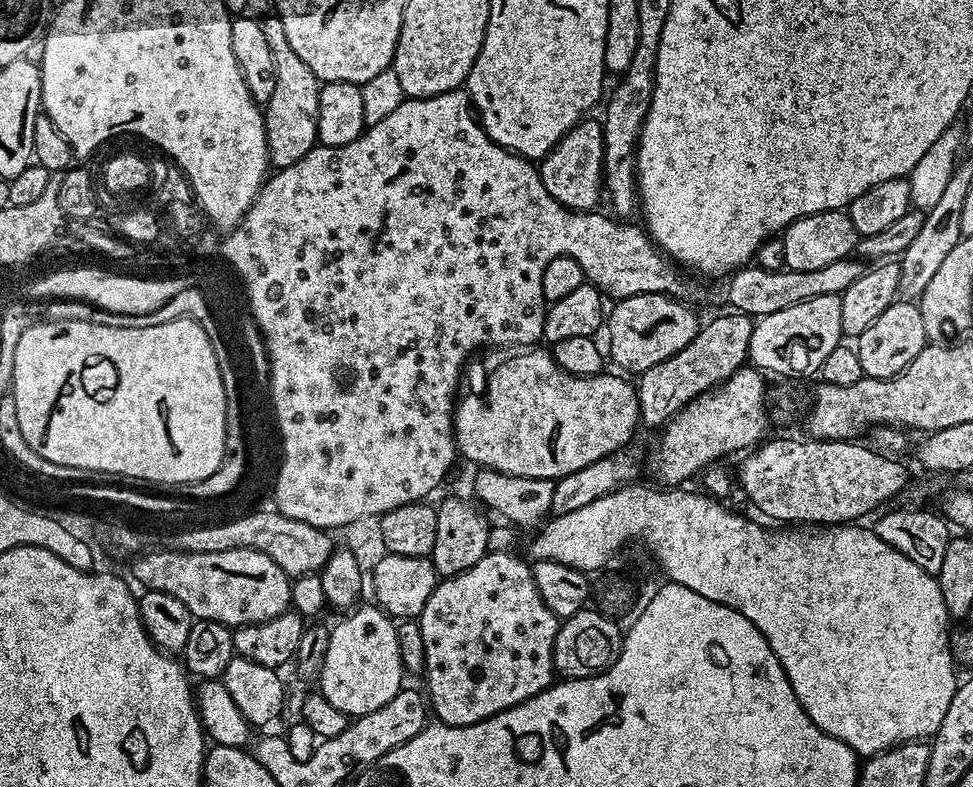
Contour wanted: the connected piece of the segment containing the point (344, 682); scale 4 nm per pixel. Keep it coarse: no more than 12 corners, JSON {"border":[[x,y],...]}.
{"border":[[357,607],[331,625],[318,690],[350,718],[406,679],[393,617]]}

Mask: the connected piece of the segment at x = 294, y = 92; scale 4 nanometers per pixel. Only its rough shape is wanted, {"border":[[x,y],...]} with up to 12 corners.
{"border":[[263,17],[274,94],[263,105],[268,162],[317,147],[322,81],[294,54],[280,17]]}

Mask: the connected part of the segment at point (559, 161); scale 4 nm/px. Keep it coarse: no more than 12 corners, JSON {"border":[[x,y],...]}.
{"border":[[575,124],[539,161],[542,186],[571,212],[604,188],[604,130]]}

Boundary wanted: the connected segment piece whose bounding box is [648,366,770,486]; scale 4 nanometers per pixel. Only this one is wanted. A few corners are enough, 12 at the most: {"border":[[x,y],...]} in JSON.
{"border":[[745,366],[663,425],[653,478],[680,486],[769,435]]}

